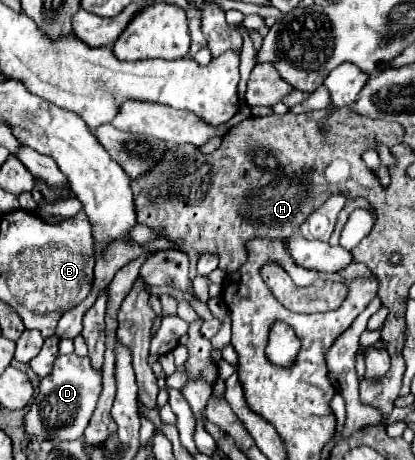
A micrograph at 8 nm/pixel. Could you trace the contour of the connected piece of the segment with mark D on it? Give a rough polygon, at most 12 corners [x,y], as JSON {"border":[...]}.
{"border":[[58,356],[24,430],[56,442],[84,434],[102,390],[88,358]]}

